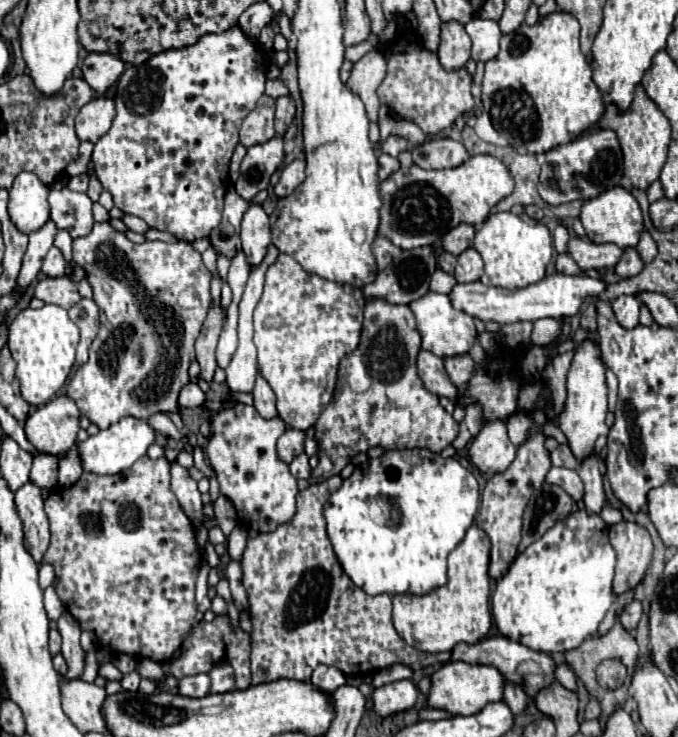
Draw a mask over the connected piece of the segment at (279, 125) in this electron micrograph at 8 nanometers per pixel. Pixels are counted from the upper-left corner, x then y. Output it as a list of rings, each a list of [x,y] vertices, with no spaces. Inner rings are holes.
[[[280,96],[276,100],[276,134],[278,136],[284,136],[288,124],[294,118],[294,112],[296,112],[296,108],[294,108],[294,100],[290,96]]]

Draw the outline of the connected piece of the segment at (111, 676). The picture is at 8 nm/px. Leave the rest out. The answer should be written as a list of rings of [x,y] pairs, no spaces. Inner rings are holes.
[[[106,662],[106,664],[102,664],[102,668],[100,668],[100,672],[98,672],[102,678],[106,678],[106,680],[110,681],[120,681],[122,678],[122,673],[119,670],[116,670],[116,666],[112,664],[112,662]]]

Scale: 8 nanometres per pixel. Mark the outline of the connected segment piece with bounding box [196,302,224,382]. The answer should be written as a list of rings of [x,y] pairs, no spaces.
[[[212,302],[208,308],[208,316],[204,320],[204,326],[200,330],[200,336],[196,340],[196,360],[202,368],[200,378],[204,378],[206,382],[212,382],[214,370],[216,370],[216,344],[218,344],[218,336],[222,330],[222,322],[224,322],[224,310],[220,304]]]

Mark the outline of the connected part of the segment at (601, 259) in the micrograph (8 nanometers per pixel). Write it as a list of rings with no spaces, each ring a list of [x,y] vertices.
[[[572,238],[568,244],[568,254],[578,262],[580,268],[604,270],[614,268],[620,262],[624,248],[616,244],[594,244],[582,238]]]

